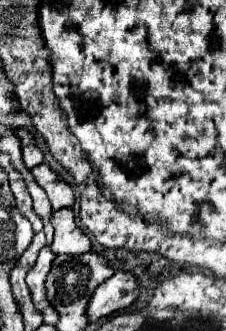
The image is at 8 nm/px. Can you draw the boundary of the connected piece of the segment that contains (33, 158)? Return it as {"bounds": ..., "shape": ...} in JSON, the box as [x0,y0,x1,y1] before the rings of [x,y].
{"bounds":[16,127,44,169],"shape":[[[26,127],[18,129],[16,133],[18,133],[20,139],[22,139],[22,153],[24,153],[24,163],[26,163],[26,167],[32,169],[32,167],[40,165],[40,163],[44,161],[44,155],[42,155],[42,151],[38,149],[36,139],[32,137],[32,133],[30,133]]]}

